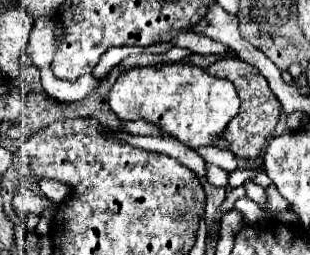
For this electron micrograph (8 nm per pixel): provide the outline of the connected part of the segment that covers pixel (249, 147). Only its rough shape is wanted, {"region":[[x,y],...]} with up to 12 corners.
{"region":[[241,59],[211,75],[233,81],[241,109],[223,131],[231,151],[257,159],[275,131],[279,99]]}

